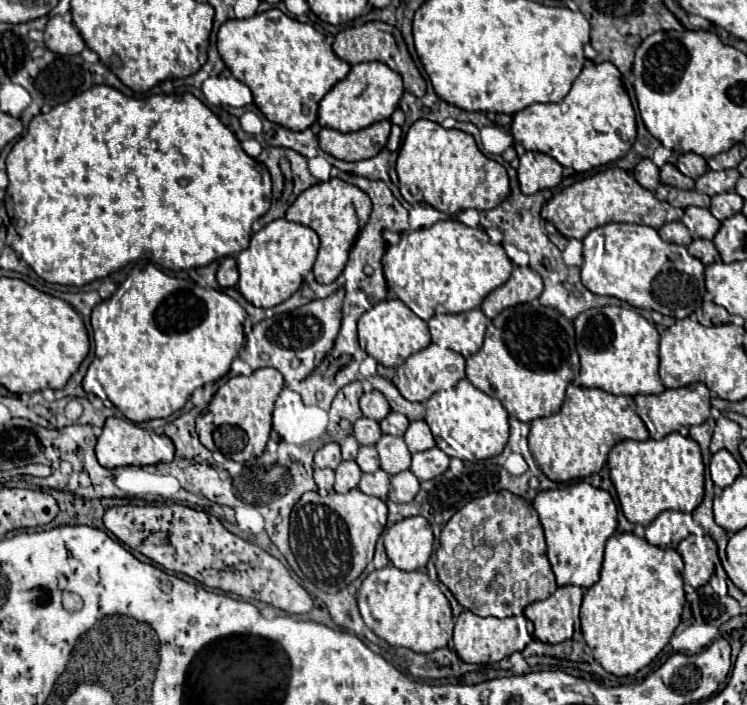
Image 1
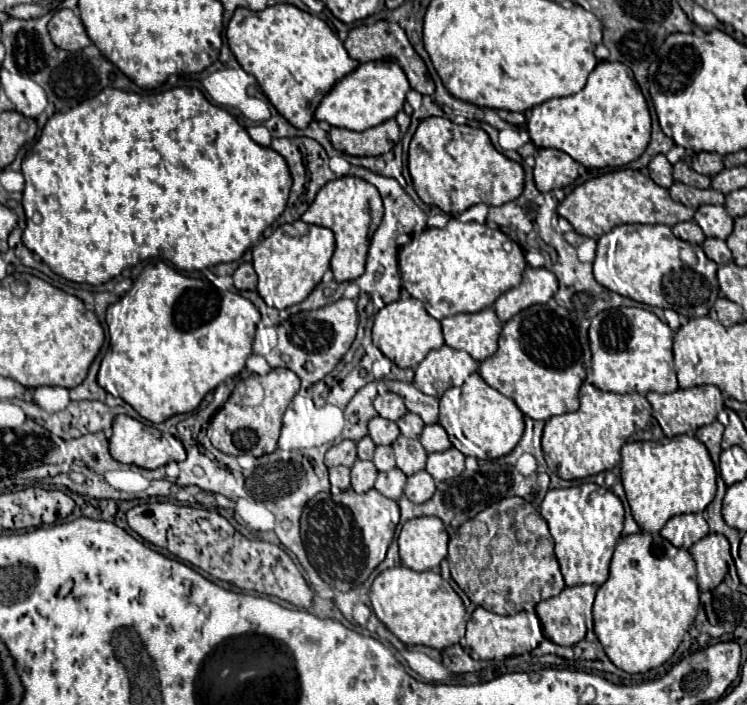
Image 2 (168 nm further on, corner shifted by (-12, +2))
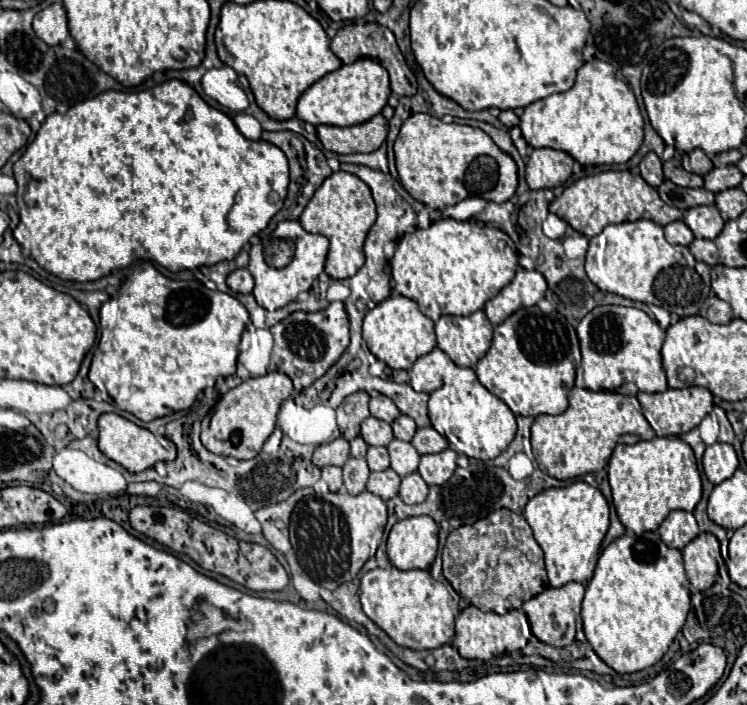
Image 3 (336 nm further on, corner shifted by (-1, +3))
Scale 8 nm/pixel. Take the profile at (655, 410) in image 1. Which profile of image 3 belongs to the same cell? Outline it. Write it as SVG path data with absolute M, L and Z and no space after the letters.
M689 386L689 388L681 388L681 390L669 388L665 392L657 392L657 394L639 392L637 400L641 402L643 416L647 418L647 422L651 424L651 428L655 430L657 436L685 434L691 428L699 426L701 420L713 410L713 394L707 388L701 388L701 386Z

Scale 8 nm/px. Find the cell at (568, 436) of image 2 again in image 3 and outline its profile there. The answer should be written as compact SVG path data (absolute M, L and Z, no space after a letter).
M573 388L569 392L569 408L563 414L541 414L531 426L531 446L539 468L557 478L569 480L589 472L599 472L607 466L615 444L635 444L655 436L649 422L643 418L639 400L617 392L593 392Z

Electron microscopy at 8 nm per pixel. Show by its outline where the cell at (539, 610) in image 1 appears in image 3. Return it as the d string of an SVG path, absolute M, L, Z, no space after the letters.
M569 582L559 588L547 588L545 592L537 594L535 598L523 604L523 612L527 614L531 632L549 646L565 648L575 640L575 614L579 614L585 594L585 586L579 582Z

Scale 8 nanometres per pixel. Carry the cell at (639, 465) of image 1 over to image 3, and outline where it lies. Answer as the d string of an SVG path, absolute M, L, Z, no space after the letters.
M653 438L637 444L617 444L607 466L613 504L619 520L633 534L657 530L671 510L693 510L701 500L701 474L695 454L681 438Z

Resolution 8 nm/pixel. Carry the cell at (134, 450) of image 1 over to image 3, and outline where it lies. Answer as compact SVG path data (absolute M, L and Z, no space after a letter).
M101 414L98 418L98 439L97 444L99 450L115 460L117 464L121 464L123 468L127 468L129 472L143 472L147 468L151 468L155 462L173 461L177 456L177 449L173 442L167 438L153 436L149 430L129 422L127 418L119 416L119 414Z

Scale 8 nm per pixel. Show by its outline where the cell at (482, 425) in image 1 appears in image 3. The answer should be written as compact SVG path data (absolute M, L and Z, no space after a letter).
M455 368L455 376L449 384L437 388L428 400L428 415L433 428L449 440L449 446L457 454L469 458L491 460L497 458L513 440L517 432L515 416L505 408L503 400L497 400L491 392L485 392L477 384L477 376L471 368Z

